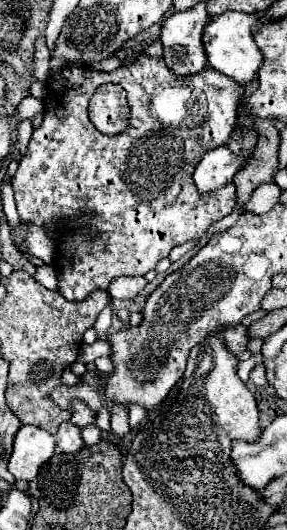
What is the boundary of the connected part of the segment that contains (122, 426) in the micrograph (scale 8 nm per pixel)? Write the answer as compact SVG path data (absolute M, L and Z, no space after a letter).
M113 402L113 408L111 408L111 430L115 432L115 436L119 440L125 438L125 434L129 434L129 420L127 420L127 408L119 402Z

